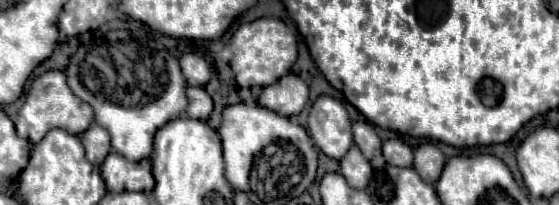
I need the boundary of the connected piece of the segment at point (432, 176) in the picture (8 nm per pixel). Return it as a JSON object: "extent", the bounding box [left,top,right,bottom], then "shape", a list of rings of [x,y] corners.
{"extent":[414,144,444,184],"shape":[[[420,144],[414,152],[414,170],[424,178],[428,184],[436,184],[442,168],[444,168],[444,154],[434,144]]]}

